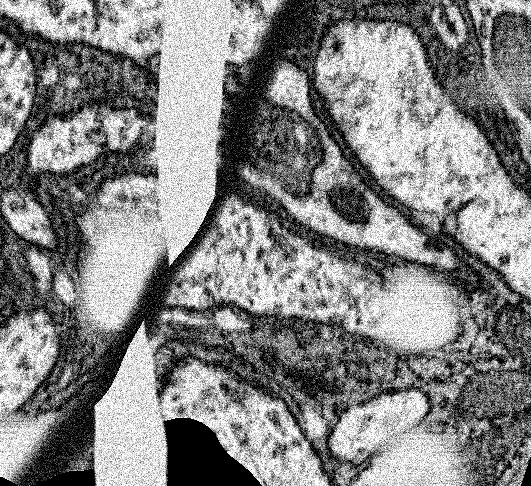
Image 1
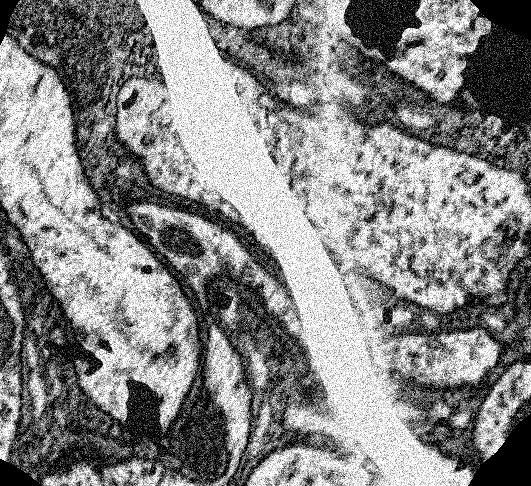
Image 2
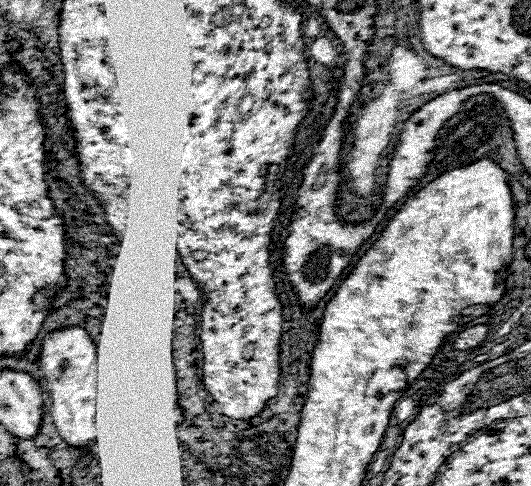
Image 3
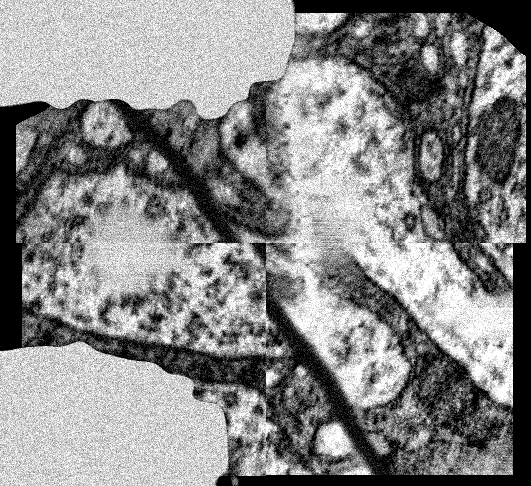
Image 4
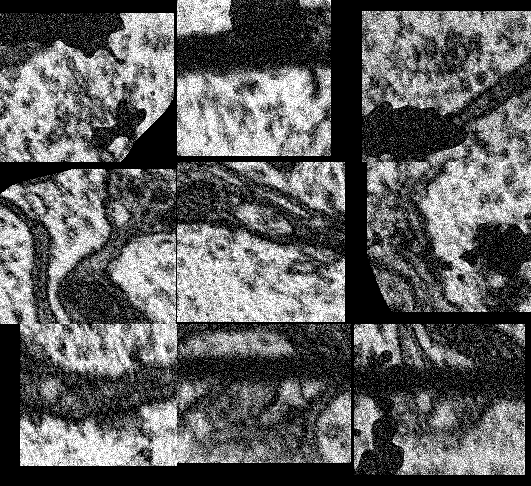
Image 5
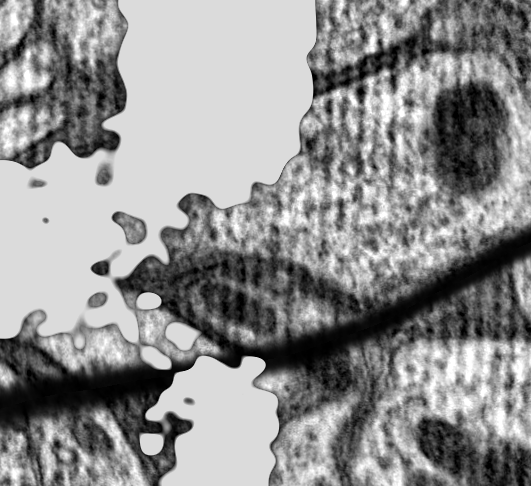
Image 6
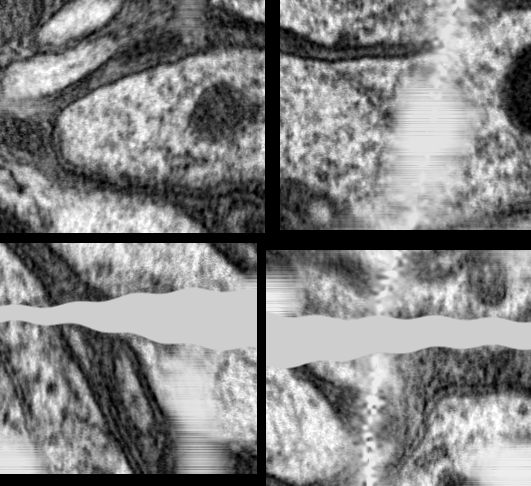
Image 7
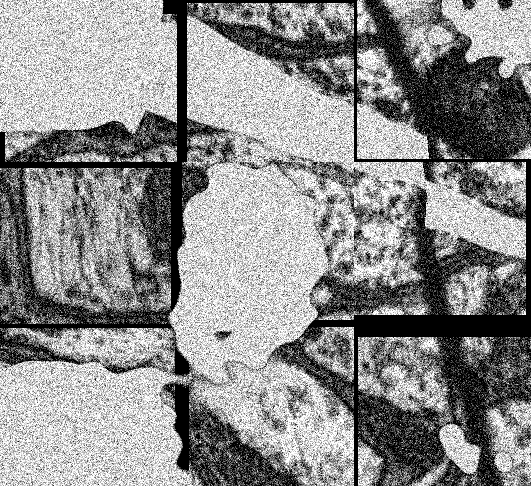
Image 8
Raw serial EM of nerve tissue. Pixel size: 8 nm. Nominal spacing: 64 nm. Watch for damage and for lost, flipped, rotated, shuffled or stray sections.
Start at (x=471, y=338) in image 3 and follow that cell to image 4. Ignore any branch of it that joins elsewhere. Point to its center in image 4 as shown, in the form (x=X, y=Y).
(x=431, y=155)

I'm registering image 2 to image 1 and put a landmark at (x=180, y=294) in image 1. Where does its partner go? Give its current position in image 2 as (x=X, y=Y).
(x=403, y=152)

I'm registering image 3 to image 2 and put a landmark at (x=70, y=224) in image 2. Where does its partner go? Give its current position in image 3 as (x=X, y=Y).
(x=355, y=373)

